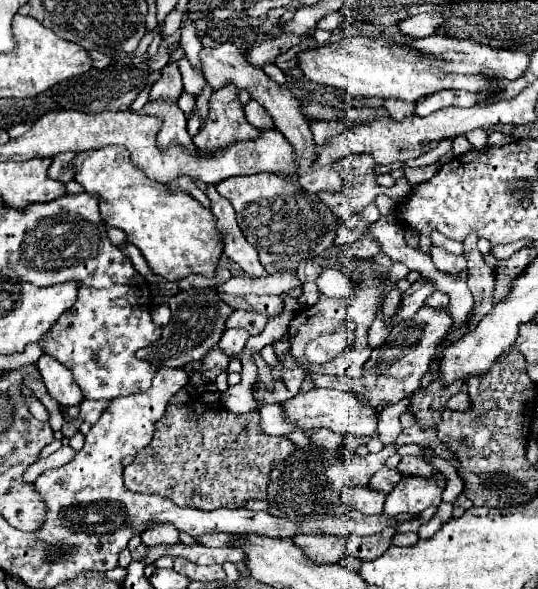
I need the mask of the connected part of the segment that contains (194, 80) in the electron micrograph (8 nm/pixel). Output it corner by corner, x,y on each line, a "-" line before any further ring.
183,56
183,58
179,60
179,68
181,68
181,74
183,74
183,86
185,86
187,94
191,94
193,98
197,98
199,92
205,88
205,80
203,80
201,72
195,70
195,68
189,64
187,56

